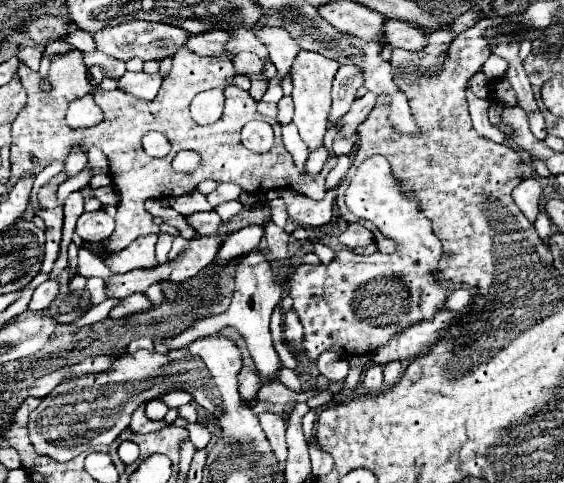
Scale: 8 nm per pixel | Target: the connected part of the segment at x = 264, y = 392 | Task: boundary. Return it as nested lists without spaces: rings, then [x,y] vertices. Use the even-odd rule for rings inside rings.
[[[280,381],[265,384],[263,387],[258,393],[259,400],[279,404],[287,404],[289,402],[307,402],[310,398],[316,396],[320,392],[317,386],[313,386],[309,391],[297,393],[288,389]]]

